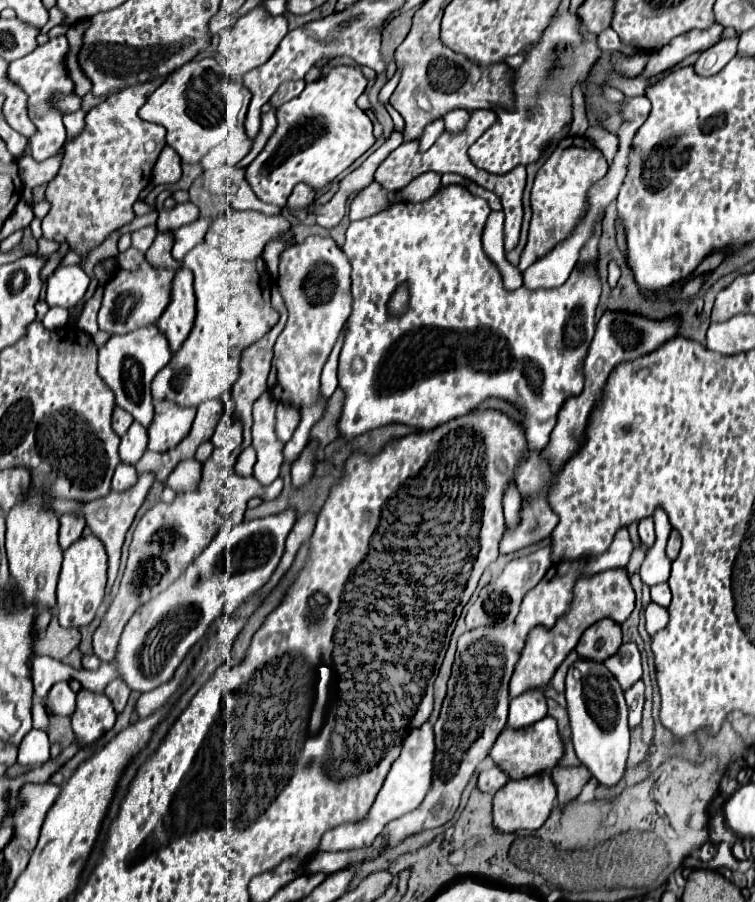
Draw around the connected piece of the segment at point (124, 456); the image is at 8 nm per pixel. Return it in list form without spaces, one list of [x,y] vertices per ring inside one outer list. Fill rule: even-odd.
[[[133,422],[129,432],[121,440],[119,458],[121,458],[121,462],[135,466],[137,460],[145,454],[145,450],[147,450],[147,430],[141,424]]]

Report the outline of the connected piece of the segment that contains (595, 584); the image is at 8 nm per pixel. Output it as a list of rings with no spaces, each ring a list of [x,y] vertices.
[[[623,568],[607,570],[607,572],[591,576],[587,580],[579,580],[575,586],[575,598],[573,598],[569,614],[563,616],[557,622],[557,626],[547,632],[541,626],[531,630],[525,650],[515,666],[515,672],[513,672],[513,678],[509,684],[511,698],[521,696],[527,690],[543,690],[545,686],[549,686],[555,670],[561,666],[561,662],[567,658],[567,654],[577,646],[581,634],[591,624],[595,624],[597,620],[605,620],[605,618],[609,618],[617,624],[623,624],[629,618],[629,614],[633,612],[633,604],[635,604],[635,594],[629,584],[629,576]]]

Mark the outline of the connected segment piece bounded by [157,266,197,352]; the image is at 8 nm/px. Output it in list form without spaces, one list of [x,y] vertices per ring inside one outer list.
[[[183,266],[173,280],[173,294],[169,308],[157,320],[157,328],[167,338],[171,352],[177,352],[193,328],[195,300],[193,300],[193,274]]]

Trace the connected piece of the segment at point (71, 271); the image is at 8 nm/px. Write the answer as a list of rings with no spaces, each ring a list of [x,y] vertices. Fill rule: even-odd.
[[[61,266],[47,282],[47,304],[73,308],[89,288],[91,278],[81,266]]]

